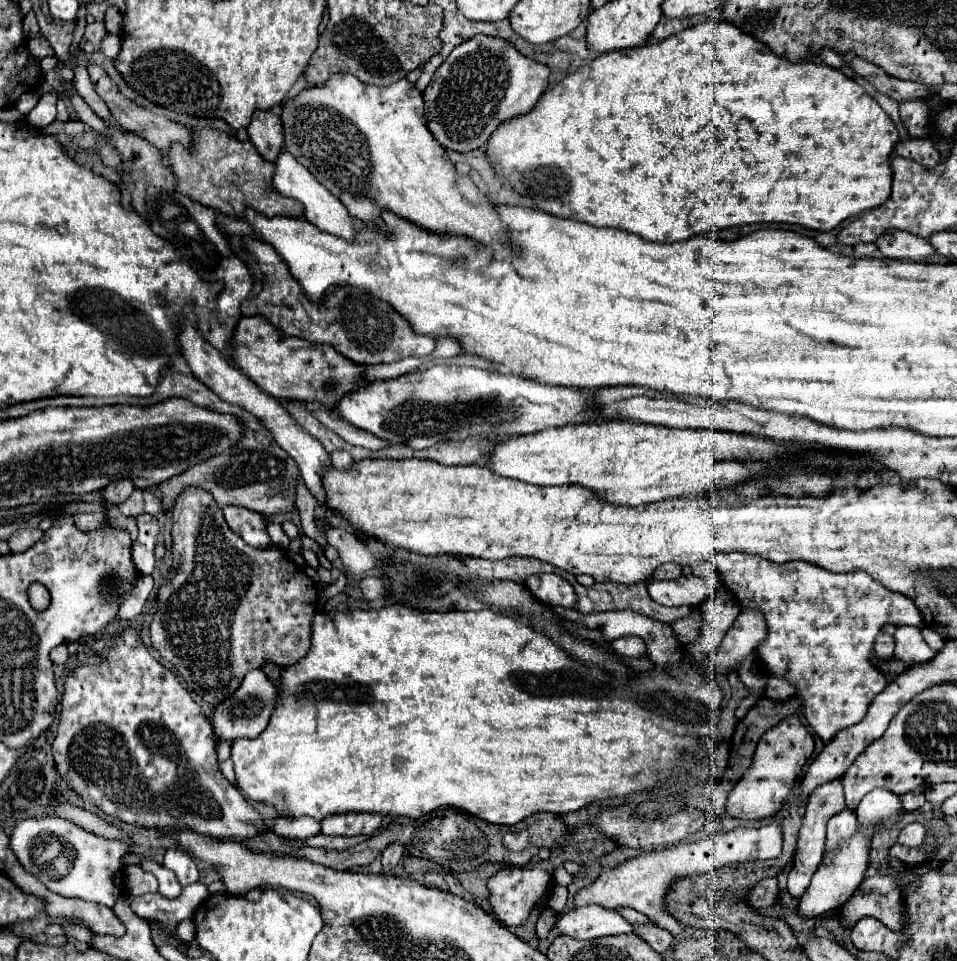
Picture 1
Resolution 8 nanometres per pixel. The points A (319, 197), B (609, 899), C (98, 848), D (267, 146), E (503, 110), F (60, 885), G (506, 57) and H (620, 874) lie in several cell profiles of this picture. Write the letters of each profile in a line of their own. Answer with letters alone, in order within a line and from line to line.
A
B H
C F
D
E G

